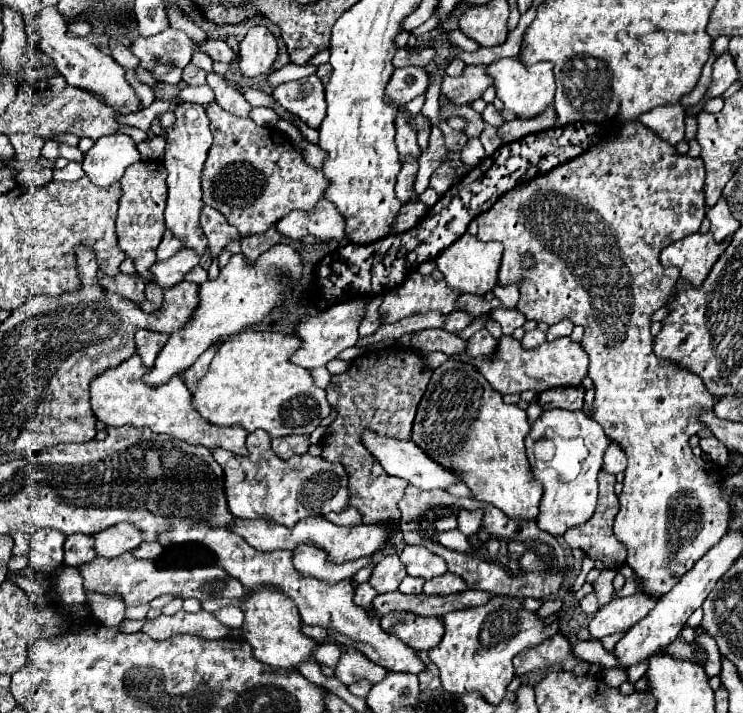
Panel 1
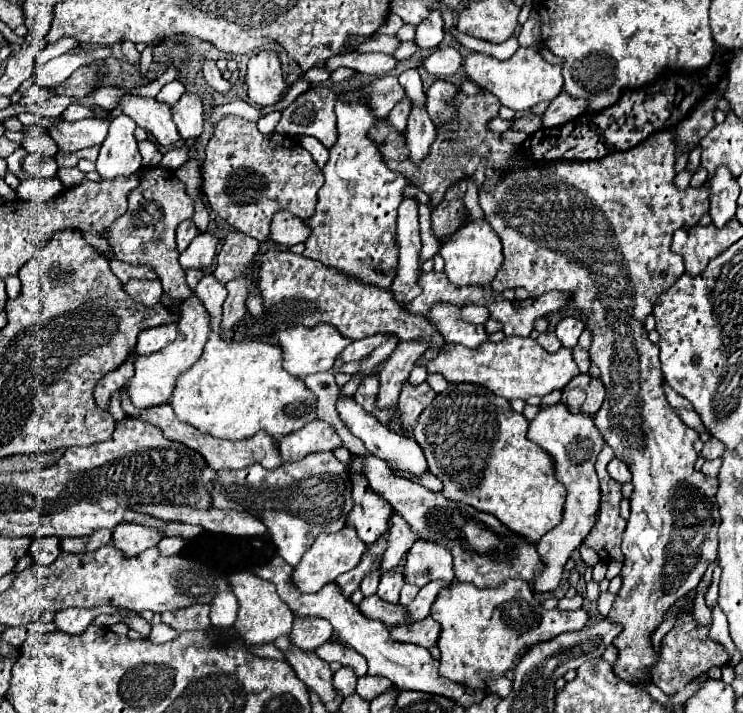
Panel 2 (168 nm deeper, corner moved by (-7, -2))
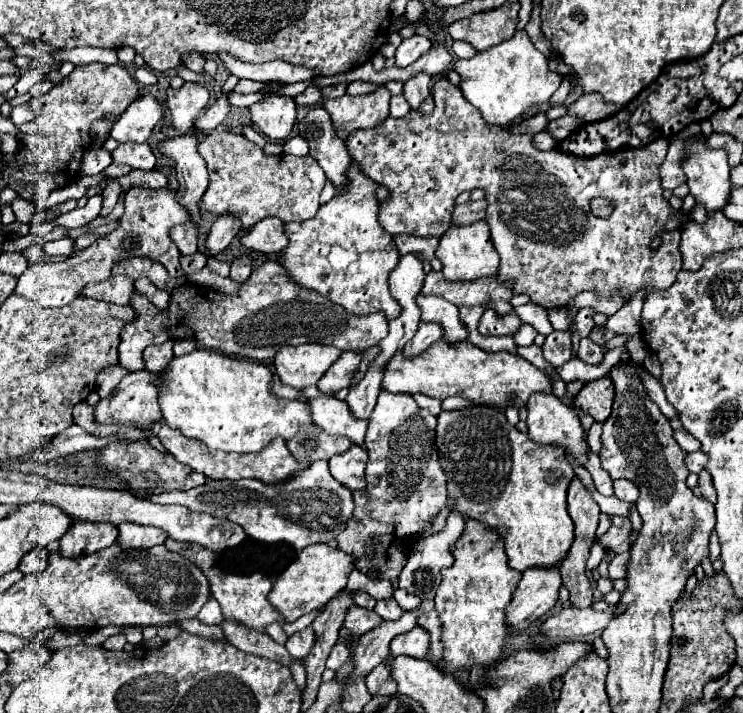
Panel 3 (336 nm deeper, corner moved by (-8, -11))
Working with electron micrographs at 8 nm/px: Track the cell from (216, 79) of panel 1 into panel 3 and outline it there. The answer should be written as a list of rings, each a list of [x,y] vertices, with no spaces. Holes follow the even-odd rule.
[[[185,52],[185,56],[181,56],[181,62],[193,72],[201,72],[205,66],[205,58],[199,52]]]

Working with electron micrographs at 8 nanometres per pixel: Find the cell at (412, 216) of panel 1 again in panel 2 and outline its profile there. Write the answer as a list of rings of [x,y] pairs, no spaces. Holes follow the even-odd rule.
[[[442,201],[432,209],[432,233],[438,239],[446,239],[454,231],[458,231],[468,221],[468,211],[464,201]]]

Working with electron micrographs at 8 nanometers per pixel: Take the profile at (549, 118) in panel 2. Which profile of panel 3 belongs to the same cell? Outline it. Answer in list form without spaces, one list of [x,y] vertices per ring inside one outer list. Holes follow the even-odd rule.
[[[583,94],[575,104],[569,106],[569,114],[571,116],[579,116],[587,122],[599,122],[599,120],[605,120],[607,116],[613,116],[617,114],[617,108],[615,104],[609,104],[603,100],[601,94]]]

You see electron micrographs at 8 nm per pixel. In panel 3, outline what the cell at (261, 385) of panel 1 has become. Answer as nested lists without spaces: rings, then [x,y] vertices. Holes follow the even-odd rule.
[[[195,348],[191,354],[173,358],[169,366],[157,374],[155,380],[159,388],[159,406],[163,420],[169,428],[179,428],[187,438],[197,438],[205,442],[213,452],[259,452],[273,438],[281,436],[285,440],[293,438],[303,424],[311,422],[309,408],[299,400],[279,400],[271,394],[271,372],[267,366],[259,362],[251,362],[245,358],[233,358],[227,354],[219,354],[205,348]]]

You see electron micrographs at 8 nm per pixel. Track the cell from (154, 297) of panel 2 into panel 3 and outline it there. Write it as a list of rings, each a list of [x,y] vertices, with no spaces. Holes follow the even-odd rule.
[[[111,276],[101,284],[85,284],[81,296],[105,300],[111,304],[129,304],[133,292],[135,292],[133,280],[129,280],[127,276]]]

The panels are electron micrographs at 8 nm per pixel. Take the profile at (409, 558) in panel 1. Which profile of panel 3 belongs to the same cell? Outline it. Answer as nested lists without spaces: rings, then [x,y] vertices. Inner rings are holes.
[[[453,506],[441,532],[435,532],[435,534],[431,534],[427,538],[421,538],[421,540],[417,540],[411,546],[409,560],[407,560],[407,564],[403,568],[403,572],[399,574],[399,588],[407,590],[407,592],[411,592],[415,596],[419,596],[421,600],[433,600],[435,594],[437,594],[437,588],[441,584],[441,570],[443,568],[449,568],[453,564],[453,554],[449,552],[449,546],[461,536],[463,526],[465,526],[465,520],[457,512],[457,508]]]

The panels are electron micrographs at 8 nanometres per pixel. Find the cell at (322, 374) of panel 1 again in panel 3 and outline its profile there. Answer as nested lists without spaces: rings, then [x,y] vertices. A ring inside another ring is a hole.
[[[275,374],[275,378],[273,378],[271,390],[273,390],[273,394],[279,396],[279,398],[297,398],[297,394],[299,394],[299,390],[289,388],[289,386],[283,386],[283,384],[277,380],[277,374]]]

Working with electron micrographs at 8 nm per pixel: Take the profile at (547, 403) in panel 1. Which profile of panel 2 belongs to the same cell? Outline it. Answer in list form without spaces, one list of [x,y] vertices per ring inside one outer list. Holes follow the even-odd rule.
[[[580,373],[576,379],[572,379],[572,381],[568,383],[568,387],[562,389],[562,401],[564,401],[566,393],[568,393],[570,389],[574,389],[574,387],[586,391],[586,401],[578,407],[578,411],[580,411],[580,413],[594,415],[594,413],[600,409],[602,399],[604,399],[604,385],[602,385],[602,381],[600,381],[600,379],[594,379],[594,377],[590,377],[590,375]]]

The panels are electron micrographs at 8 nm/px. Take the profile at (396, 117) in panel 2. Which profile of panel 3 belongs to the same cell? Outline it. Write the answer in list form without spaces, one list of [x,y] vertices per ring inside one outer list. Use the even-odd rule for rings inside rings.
[[[393,96],[393,98],[391,98],[391,112],[389,112],[389,114],[391,114],[393,118],[407,116],[409,112],[411,112],[411,108],[409,108],[405,96]]]

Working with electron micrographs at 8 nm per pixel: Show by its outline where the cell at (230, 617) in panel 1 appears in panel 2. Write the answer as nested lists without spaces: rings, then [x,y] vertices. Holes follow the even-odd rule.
[[[220,593],[212,599],[210,603],[210,621],[216,627],[232,627],[236,621],[236,611],[238,611],[238,603],[236,603],[236,595],[232,593]]]

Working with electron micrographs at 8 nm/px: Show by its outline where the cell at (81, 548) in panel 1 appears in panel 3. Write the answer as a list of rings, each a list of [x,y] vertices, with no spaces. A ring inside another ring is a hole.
[[[73,522],[65,536],[59,540],[59,550],[63,556],[79,558],[85,554],[93,554],[99,548],[107,548],[117,538],[117,526],[113,524],[97,524],[97,522]]]

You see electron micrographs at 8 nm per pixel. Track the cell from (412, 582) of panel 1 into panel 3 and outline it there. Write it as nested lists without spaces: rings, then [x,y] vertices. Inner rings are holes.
[[[401,588],[395,590],[393,598],[397,600],[397,604],[399,604],[403,610],[415,610],[415,608],[421,606],[421,600],[419,600],[417,596],[413,596],[413,594],[409,594],[409,592],[401,590]]]

